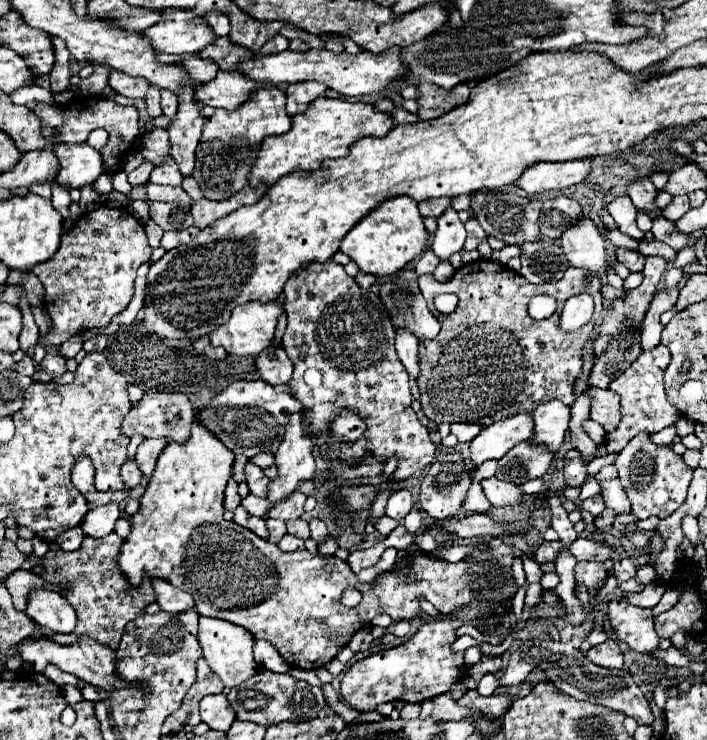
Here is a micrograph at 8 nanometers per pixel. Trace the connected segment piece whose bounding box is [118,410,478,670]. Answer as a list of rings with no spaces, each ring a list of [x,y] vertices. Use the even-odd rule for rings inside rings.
[[[198,410],[190,438],[184,444],[168,442],[162,450],[156,470],[150,476],[148,488],[140,498],[140,510],[132,516],[132,532],[124,540],[118,564],[128,576],[132,586],[138,586],[144,576],[166,578],[184,592],[190,592],[196,600],[196,610],[202,616],[228,620],[244,626],[256,640],[268,640],[282,654],[282,658],[296,668],[316,670],[326,666],[352,638],[352,634],[368,626],[378,614],[388,614],[394,622],[412,620],[420,616],[420,600],[430,600],[440,614],[454,614],[462,608],[464,600],[472,600],[472,566],[478,560],[446,562],[434,558],[428,552],[408,554],[396,562],[392,570],[382,572],[374,582],[362,584],[350,570],[348,562],[336,556],[322,556],[318,552],[282,552],[276,544],[258,538],[254,532],[226,522],[224,514],[224,488],[232,478],[234,454],[210,434],[204,426],[198,426]],[[346,586],[354,586],[362,592],[362,602],[356,608],[340,604],[340,596]]]

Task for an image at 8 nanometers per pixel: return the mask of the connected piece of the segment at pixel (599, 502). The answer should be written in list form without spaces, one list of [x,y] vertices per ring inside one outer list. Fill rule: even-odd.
[[[596,494],[596,496],[592,496],[592,498],[586,498],[586,500],[582,500],[580,508],[584,508],[584,510],[588,510],[590,514],[598,516],[598,514],[600,514],[600,512],[606,508],[606,504],[604,504],[604,498],[602,498],[602,494]]]

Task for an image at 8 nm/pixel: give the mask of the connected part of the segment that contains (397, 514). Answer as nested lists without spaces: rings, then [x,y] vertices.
[[[398,490],[398,492],[392,492],[390,498],[388,498],[386,516],[396,518],[396,520],[402,520],[402,518],[406,518],[406,514],[408,514],[412,508],[414,508],[412,494],[410,494],[408,490]]]

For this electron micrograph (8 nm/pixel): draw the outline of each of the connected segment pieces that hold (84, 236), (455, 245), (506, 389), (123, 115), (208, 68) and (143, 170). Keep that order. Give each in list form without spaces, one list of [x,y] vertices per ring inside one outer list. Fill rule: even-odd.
[[[100,204],[84,214],[62,234],[58,252],[50,260],[34,266],[34,274],[46,288],[44,306],[52,318],[50,334],[38,342],[44,346],[58,346],[82,330],[106,328],[112,318],[130,304],[136,270],[142,262],[150,260],[150,254],[152,248],[144,224],[130,214],[130,208]]]
[[[448,208],[440,218],[438,218],[438,230],[434,234],[432,250],[440,260],[448,260],[454,252],[460,252],[466,240],[466,230],[464,224],[460,222],[458,214],[454,208]]]
[[[476,260],[472,264],[462,266],[448,282],[438,282],[432,274],[424,274],[418,278],[420,286],[426,286],[426,300],[432,314],[438,318],[442,330],[438,338],[420,344],[420,404],[424,414],[434,420],[436,424],[442,422],[474,422],[482,426],[490,426],[502,418],[508,418],[518,412],[532,412],[538,404],[550,400],[562,400],[564,404],[572,406],[574,402],[574,384],[582,374],[582,350],[584,344],[595,333],[596,323],[600,316],[597,312],[603,310],[603,300],[600,300],[600,278],[588,278],[586,270],[582,268],[568,268],[564,278],[552,284],[530,284],[520,274],[512,272],[500,262],[494,260]],[[444,292],[454,292],[458,296],[458,306],[452,314],[440,314],[434,308],[434,298]],[[588,292],[596,298],[594,318],[588,326],[564,334],[558,330],[558,318],[564,308],[566,298]],[[536,294],[550,294],[558,302],[558,310],[546,320],[534,320],[528,314],[528,302]]]
[[[76,96],[68,104],[58,106],[58,108],[54,108],[52,104],[40,102],[40,104],[36,104],[34,114],[42,120],[42,134],[48,140],[52,140],[54,134],[60,134],[58,142],[84,142],[92,130],[104,128],[108,132],[108,142],[100,152],[102,152],[102,158],[104,158],[106,172],[110,172],[110,174],[122,170],[124,154],[128,154],[136,148],[136,136],[140,134],[138,110],[134,106],[120,106],[118,102],[108,100],[108,98]]]
[[[160,54],[158,56],[160,62],[182,62],[190,74],[190,78],[194,82],[210,82],[210,78],[214,78],[214,74],[218,74],[218,64],[210,58],[200,58],[198,54],[180,54],[180,56],[168,56],[168,54]]]
[[[142,162],[134,172],[128,174],[128,182],[130,182],[132,186],[146,184],[146,182],[148,182],[148,176],[150,176],[152,170],[154,170],[154,164],[152,164],[152,162]]]

